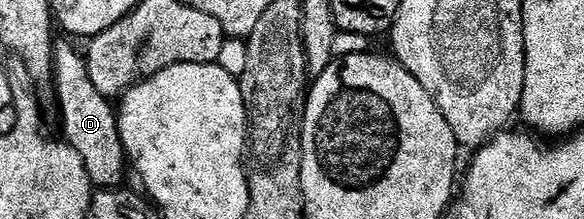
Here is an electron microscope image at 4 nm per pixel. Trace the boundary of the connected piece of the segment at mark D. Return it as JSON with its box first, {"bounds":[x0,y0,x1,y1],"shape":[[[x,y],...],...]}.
{"bounds":[54,43,130,189],"shape":[[[57,43],[54,57],[54,89],[60,102],[61,118],[64,122],[63,139],[68,141],[82,158],[86,174],[97,189],[119,188],[125,182],[124,175],[130,172],[130,161],[120,133],[117,109],[109,97],[103,96],[94,86],[88,73],[87,59],[72,44]]]}

